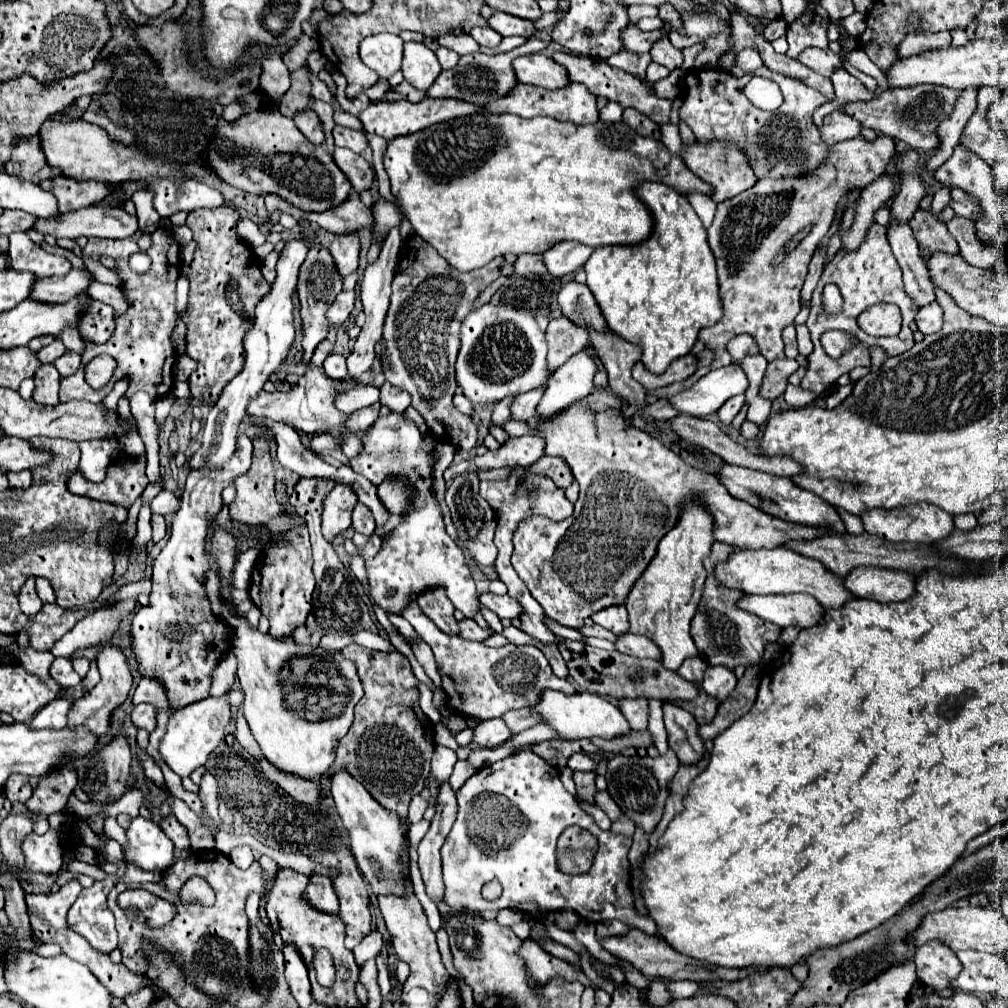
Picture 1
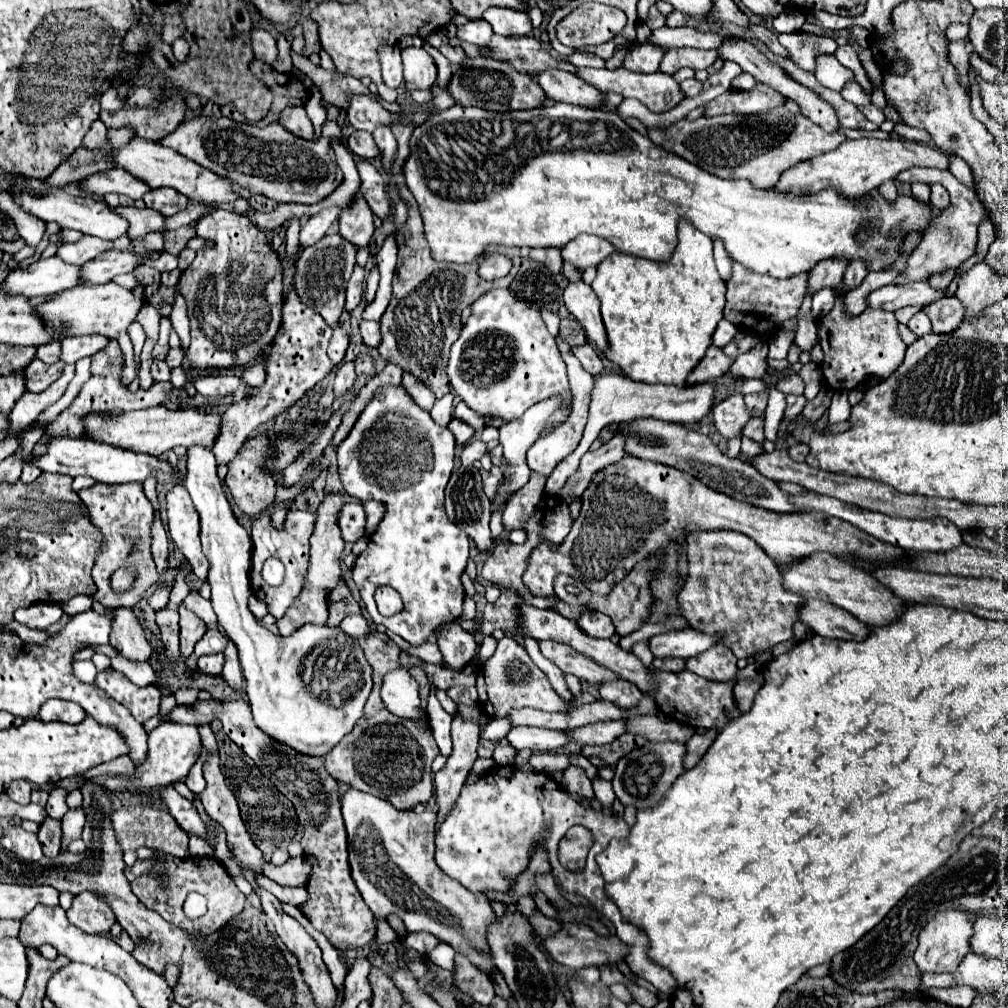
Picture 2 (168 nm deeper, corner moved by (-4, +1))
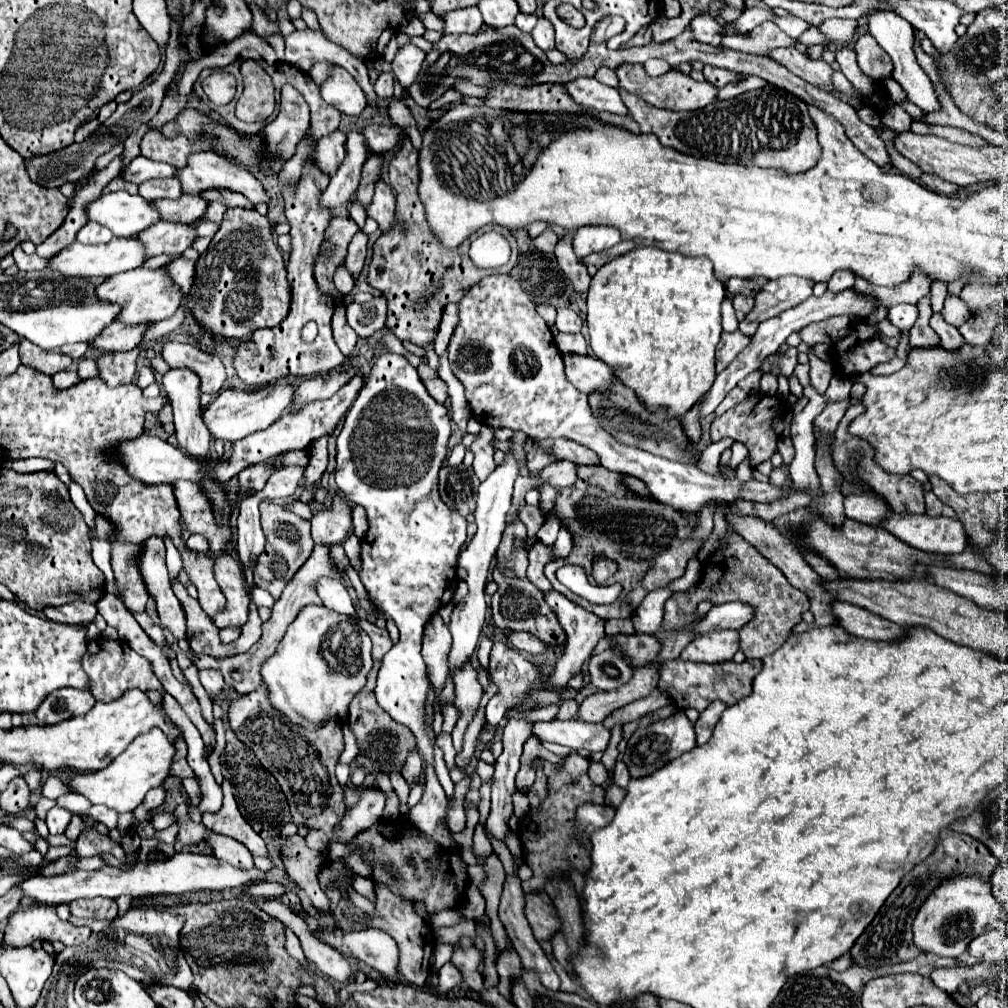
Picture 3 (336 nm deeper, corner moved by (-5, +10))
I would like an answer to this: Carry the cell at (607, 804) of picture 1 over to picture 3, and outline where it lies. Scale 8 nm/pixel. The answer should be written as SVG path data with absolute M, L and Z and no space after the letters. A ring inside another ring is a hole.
M591 762L591 766L589 766L589 778L591 778L595 784L603 784L603 782L607 780L607 776L609 776L609 772L607 772L607 768L603 766L603 762Z

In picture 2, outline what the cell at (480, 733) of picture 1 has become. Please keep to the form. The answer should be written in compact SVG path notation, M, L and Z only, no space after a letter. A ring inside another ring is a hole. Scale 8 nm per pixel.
M512 727L506 733L508 745L514 749L532 749L532 751L556 751L568 745L568 737L562 731L538 729L538 727Z

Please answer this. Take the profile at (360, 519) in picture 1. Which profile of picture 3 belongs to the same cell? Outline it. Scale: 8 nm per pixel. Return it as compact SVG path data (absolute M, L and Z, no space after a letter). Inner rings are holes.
M343 496L333 498L329 510L319 510L311 520L315 544L341 544L351 532L351 508Z

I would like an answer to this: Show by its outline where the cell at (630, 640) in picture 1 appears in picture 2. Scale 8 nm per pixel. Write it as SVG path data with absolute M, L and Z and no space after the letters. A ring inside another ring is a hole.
M684 629L684 631L672 631L672 633L662 633L654 635L648 641L650 651L658 659L668 659L668 657L692 657L698 655L706 649L710 649L716 643L716 637L702 635L694 629Z

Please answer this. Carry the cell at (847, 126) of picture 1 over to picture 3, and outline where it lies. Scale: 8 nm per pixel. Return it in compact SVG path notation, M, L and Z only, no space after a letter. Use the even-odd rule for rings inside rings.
M765 86L749 90L729 100L717 100L695 112L671 112L659 108L655 112L653 106L635 94L629 94L627 90L619 90L619 94L643 134L655 134L661 144L689 156L759 168L783 168L789 174L809 170L821 156L817 128L807 112L807 104L781 88L775 90Z

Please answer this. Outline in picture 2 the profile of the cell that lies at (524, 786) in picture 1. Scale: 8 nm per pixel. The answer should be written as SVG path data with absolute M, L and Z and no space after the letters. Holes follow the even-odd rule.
M512 765L500 767L480 777L476 783L466 783L460 793L460 801L454 811L442 823L436 835L436 863L438 867L452 879L460 881L472 893L500 891L508 893L516 887L518 877L528 869L530 855L540 847L548 853L548 863L552 867L552 877L556 887L566 893L582 895L590 901L590 905L600 911L606 919L610 919L616 927L616 935L630 945L628 965L630 969L650 981L656 989L664 993L676 991L676 979L668 969L662 969L658 963L648 959L648 941L632 923L624 923L620 919L620 911L616 911L616 903L604 895L604 877L600 875L600 867L596 863L596 855L608 847L608 843L616 839L628 839L630 827L622 817L606 817L600 811L584 809L572 795L562 789L552 777L536 771L520 771ZM572 825L584 825L594 835L594 845L588 855L588 871L570 873L558 863L558 841Z

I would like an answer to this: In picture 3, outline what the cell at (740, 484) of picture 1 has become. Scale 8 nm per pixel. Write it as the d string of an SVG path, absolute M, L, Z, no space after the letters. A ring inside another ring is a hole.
M613 382L609 386L609 390L601 390L601 392L593 392L589 394L589 406L593 410L593 416L597 418L599 426L613 434L613 438L617 438L623 444L647 450L651 454L657 454L661 458L667 460L675 460L675 462L685 462L685 464L697 464L699 460L699 448L693 446L687 436L681 430L681 422L679 420L665 420L661 412L657 414L649 414L639 402L637 396L631 388L623 386L621 382Z

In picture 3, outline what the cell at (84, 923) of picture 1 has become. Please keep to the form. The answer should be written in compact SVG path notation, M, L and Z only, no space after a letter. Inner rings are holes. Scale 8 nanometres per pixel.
M81 898L69 904L71 914L77 918L97 918L97 920L115 920L117 902L111 898Z

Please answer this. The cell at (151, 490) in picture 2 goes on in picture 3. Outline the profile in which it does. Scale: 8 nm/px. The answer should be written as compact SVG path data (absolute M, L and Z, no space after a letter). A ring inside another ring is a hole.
M165 537L163 539L166 547L166 566L169 573L170 583L173 584L173 579L178 575L182 569L182 561L178 550L175 548L172 540Z

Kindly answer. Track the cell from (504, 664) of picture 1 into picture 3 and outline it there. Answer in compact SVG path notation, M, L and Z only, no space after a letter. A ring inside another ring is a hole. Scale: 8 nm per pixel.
M495 642L493 650L491 650L491 676L495 680L495 684L499 686L499 692L489 700L487 704L487 726L497 726L507 710L519 706L519 704L537 704L537 706L551 706L557 702L559 694L551 692L551 690L543 690L543 688L533 688L537 674L541 672L539 666L535 666L533 662L529 662L527 658L523 658L519 652L511 650L507 644L503 642Z

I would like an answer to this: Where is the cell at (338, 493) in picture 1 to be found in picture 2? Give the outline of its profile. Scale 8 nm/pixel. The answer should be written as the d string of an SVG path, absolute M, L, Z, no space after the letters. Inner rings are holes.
M326 493L324 501L320 503L318 511L316 511L316 527L314 533L310 537L310 569L308 569L308 577L306 577L306 585L302 595L296 599L296 603L286 611L286 615L276 621L280 635L292 635L296 629L300 629L306 623L314 623L314 625L324 625L328 619L326 613L326 595L332 587L338 585L340 581L340 553L344 551L344 539L340 539L340 527L336 527L336 511L340 511L340 507L344 507L344 497L340 493Z

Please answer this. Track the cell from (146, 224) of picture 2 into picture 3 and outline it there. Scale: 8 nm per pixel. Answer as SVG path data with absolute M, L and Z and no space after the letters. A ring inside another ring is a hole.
M183 194L179 200L155 200L161 220L169 222L195 222L203 218L207 204L199 194Z

